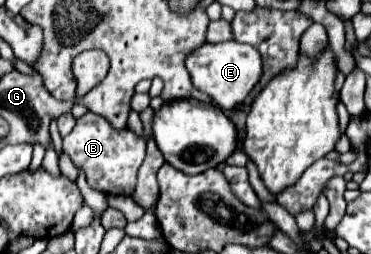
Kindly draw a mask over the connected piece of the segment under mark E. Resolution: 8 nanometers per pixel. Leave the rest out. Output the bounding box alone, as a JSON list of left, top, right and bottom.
[186,41,262,111]

